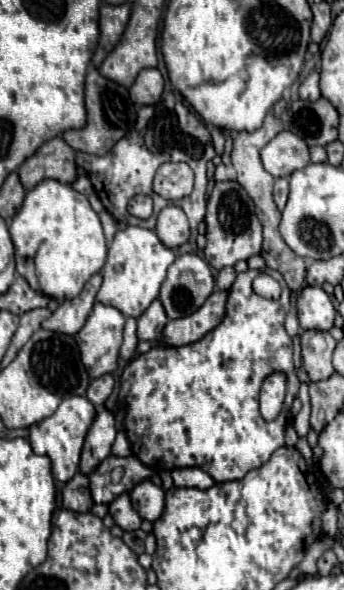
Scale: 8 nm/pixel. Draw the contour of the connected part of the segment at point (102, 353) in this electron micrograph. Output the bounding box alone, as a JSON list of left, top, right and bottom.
[75,302,125,378]

